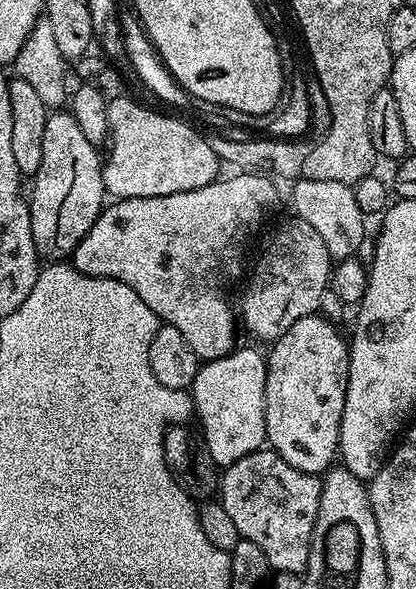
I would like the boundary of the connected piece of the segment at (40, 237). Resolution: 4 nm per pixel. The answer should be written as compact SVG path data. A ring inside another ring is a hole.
M53 110L47 118L47 126L43 130L43 162L39 162L37 175L32 177L33 193L28 193L29 217L31 218L31 234L35 238L38 257L49 262L61 262L72 257L75 246L83 242L87 230L95 226L101 209L106 207L107 193L105 180L101 176L102 157L97 157L98 149L79 130L79 122L75 122L72 111Z

